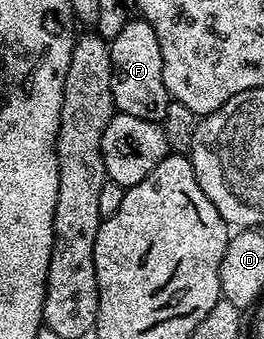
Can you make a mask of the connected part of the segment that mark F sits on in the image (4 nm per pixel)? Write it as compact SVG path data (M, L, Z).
M130 18L127 25L109 43L113 66L113 106L120 114L140 117L142 121L161 123L171 96L163 85L163 53L159 53L159 37L145 19Z

